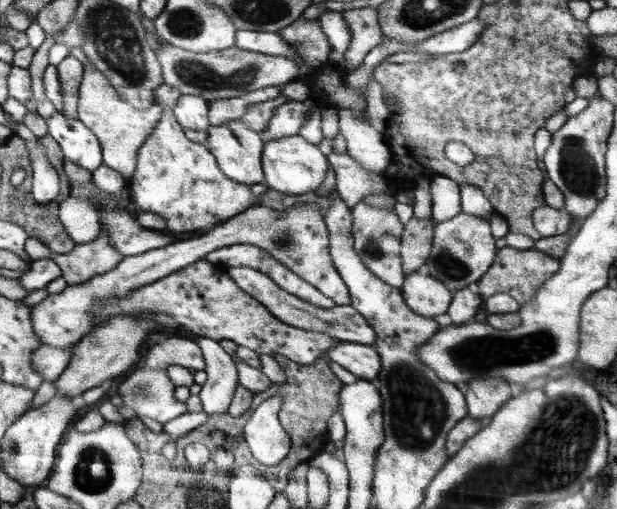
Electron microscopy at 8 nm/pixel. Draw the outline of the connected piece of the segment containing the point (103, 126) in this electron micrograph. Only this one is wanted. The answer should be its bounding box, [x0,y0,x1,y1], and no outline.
[77,62,163,185]

